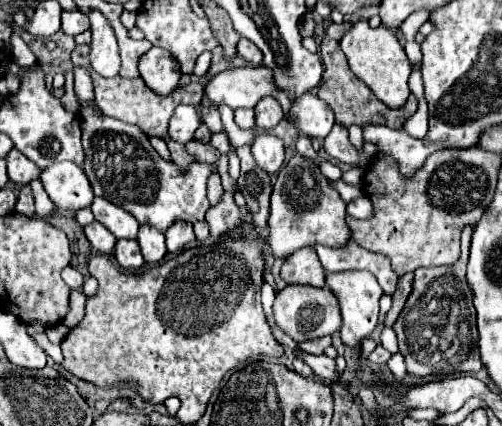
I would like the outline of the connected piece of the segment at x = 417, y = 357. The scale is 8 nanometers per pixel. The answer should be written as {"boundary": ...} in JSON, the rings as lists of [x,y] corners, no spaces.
{"boundary":[[[472,226],[462,230],[462,254],[458,262],[450,266],[418,268],[414,274],[412,294],[406,300],[402,314],[392,326],[398,334],[398,344],[406,360],[408,372],[416,376],[430,374],[454,374],[454,372],[478,372],[482,362],[478,358],[478,330],[476,312],[472,306],[472,292],[466,282],[468,248],[472,238]]]}

